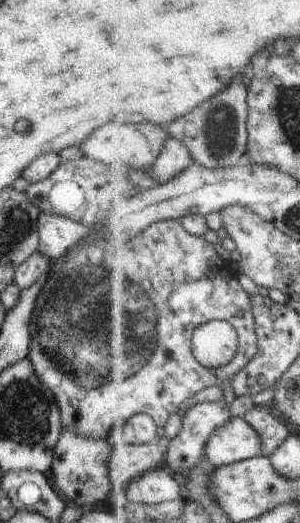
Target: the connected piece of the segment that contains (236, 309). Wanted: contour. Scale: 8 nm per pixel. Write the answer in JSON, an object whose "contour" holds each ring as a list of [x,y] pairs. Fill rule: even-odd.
{"contour":[[[163,220],[150,225],[146,233],[141,233],[132,239],[132,243],[122,243],[116,245],[114,239],[110,239],[106,244],[102,238],[96,238],[94,244],[86,244],[84,239],[78,241],[72,248],[65,252],[57,260],[50,260],[53,265],[49,276],[45,279],[35,305],[32,308],[32,367],[36,377],[40,383],[52,392],[55,397],[56,405],[59,411],[59,420],[61,425],[66,428],[71,427],[73,434],[79,434],[85,438],[92,440],[104,440],[110,428],[114,428],[116,424],[126,424],[132,416],[136,414],[148,414],[153,417],[158,427],[166,427],[168,417],[174,413],[182,414],[183,403],[186,399],[194,397],[196,393],[200,393],[202,389],[216,385],[221,388],[236,377],[236,374],[248,365],[256,357],[259,352],[259,337],[255,330],[255,317],[253,314],[253,303],[251,295],[244,291],[244,287],[238,283],[237,275],[233,272],[228,261],[224,261],[216,251],[214,246],[207,243],[202,236],[190,233],[180,220]],[[212,320],[222,320],[230,322],[239,333],[241,348],[236,353],[236,357],[228,363],[228,365],[220,368],[204,367],[202,363],[198,363],[198,358],[193,352],[193,337],[195,331]]]}

